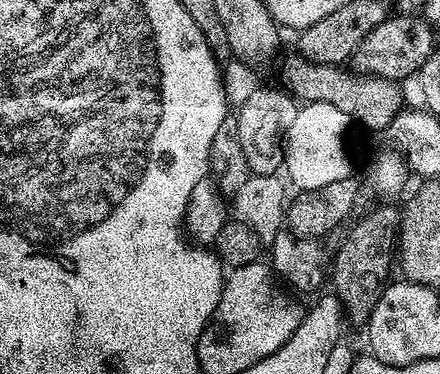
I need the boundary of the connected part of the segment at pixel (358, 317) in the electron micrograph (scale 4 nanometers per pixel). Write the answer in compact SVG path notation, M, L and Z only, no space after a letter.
M384 202L381 208L372 208L348 233L344 236L344 241L340 244L340 249L337 250L336 256L334 252L334 263L330 268L330 284L334 287L335 295L339 296L340 303L344 306L345 317L349 321L352 320L360 326L367 325L370 314L374 310L374 306L378 302L380 293L384 291L386 285L389 283L388 267L393 267L394 264L394 237L398 232L398 225L402 219L399 211L395 212L391 208L391 203Z

